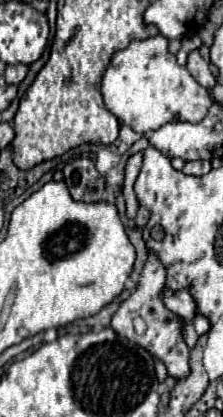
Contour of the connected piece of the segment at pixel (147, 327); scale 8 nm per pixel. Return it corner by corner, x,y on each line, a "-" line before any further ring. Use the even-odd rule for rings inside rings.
148,251
148,259
146,259
146,265
144,265
144,269
140,273
138,287
126,301
120,303
120,309
112,317
112,329
114,329
116,335
126,337
132,343
148,349
154,357
158,357
166,365
168,373
174,379
180,379
180,377
188,375
188,355
190,355
190,349
188,349
188,345
182,339
182,325
180,325
180,321
162,303
164,279
166,279
164,265
158,261
156,253

